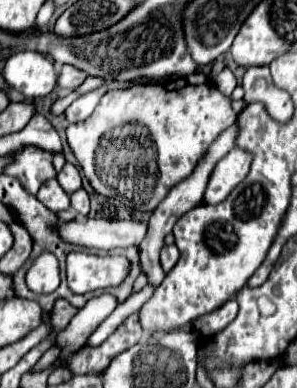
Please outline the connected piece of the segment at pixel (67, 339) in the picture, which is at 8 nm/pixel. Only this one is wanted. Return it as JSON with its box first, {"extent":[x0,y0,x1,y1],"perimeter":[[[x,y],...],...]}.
{"extent":[55,294,117,356],"perimeter":[[[101,294],[91,298],[79,312],[77,316],[71,318],[67,330],[63,330],[55,344],[63,348],[61,356],[67,356],[69,352],[81,348],[85,344],[85,338],[117,308],[117,300],[113,294]]]}

